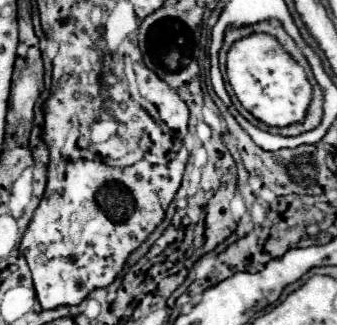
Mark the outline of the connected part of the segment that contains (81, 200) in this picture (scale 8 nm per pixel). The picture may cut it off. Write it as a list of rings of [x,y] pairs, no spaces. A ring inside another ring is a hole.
[[[182,143],[176,157],[164,165],[140,159],[128,169],[116,169],[102,161],[68,159],[64,169],[48,171],[46,193],[20,243],[44,309],[78,305],[92,289],[114,281],[128,255],[164,219],[181,185],[186,161],[188,151]]]

